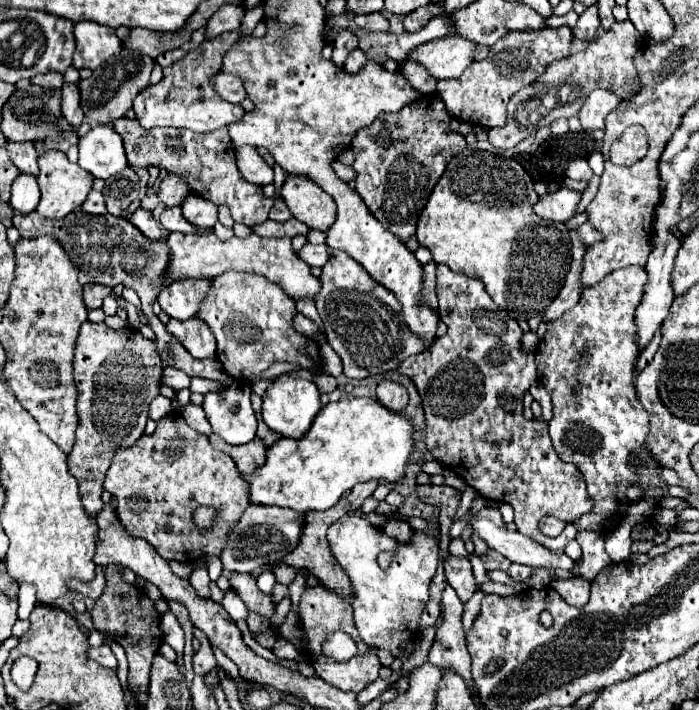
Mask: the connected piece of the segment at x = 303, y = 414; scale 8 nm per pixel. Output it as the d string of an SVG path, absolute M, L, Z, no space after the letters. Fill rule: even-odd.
M296 374L276 376L262 396L262 420L268 424L268 428L288 438L300 438L310 428L320 408L322 404L318 388L312 382L298 378Z

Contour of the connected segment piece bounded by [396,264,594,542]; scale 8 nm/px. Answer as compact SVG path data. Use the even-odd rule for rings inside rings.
M436 264L436 296L438 296L438 302L440 302L440 306L438 306L438 310L440 310L440 320L448 326L446 336L436 338L434 344L432 344L432 348L420 352L420 354L416 354L416 356L410 356L408 360L404 360L404 362L396 368L398 374L408 376L408 378L414 382L416 390L418 390L418 394L420 394L420 398L422 398L422 408L424 408L424 414L426 414L426 448L432 452L434 460L436 460L440 466L460 472L460 478L464 478L466 484L468 484L470 488L474 488L482 498L510 504L510 506L514 508L514 524L516 524L516 528L518 528L520 534L526 534L526 536L530 536L530 538L534 538L534 540L544 542L546 536L540 536L540 530L538 530L538 522L540 522L542 516L552 514L552 516L558 516L562 522L574 522L578 516L582 516L582 514L586 514L588 510L592 510L592 504L594 504L594 502L592 502L590 496L588 496L588 490L586 490L582 472L580 472L574 464L566 464L566 462L562 462L562 460L556 456L556 452L554 452L554 448L552 448L552 440L550 440L550 436L548 436L547 423L537 419L526 420L526 418L522 416L522 396L524 396L524 392L536 382L534 354L522 350L522 342L520 342L520 340L522 340L522 328L518 326L518 322L516 322L514 318L510 318L510 314L508 314L506 310L500 310L500 308L494 304L494 300L486 294L486 290L484 290L484 286L482 286L482 282L480 282L478 278L466 276L464 272L452 272L446 264Z

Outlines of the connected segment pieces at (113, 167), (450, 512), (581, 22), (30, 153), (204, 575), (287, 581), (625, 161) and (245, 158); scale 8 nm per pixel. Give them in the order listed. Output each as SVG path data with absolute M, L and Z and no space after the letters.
M110 124L94 126L86 136L78 140L78 148L80 148L78 164L94 178L108 180L112 174L128 166L124 144Z
M416 486L416 494L422 502L426 504L434 504L440 510L440 532L442 532L442 540L440 540L440 550L448 552L448 530L450 530L450 522L454 520L454 514L460 506L460 492L450 488L450 486Z
M590 6L586 8L580 16L578 16L578 24L572 28L574 38L578 40L594 40L596 32L598 32L600 20L598 20L598 6Z
M8 142L8 152L14 160L14 164L18 166L20 172L26 174L34 174L38 172L38 152L34 148L34 142Z
M206 568L194 570L188 582L192 584L192 588L196 590L196 594L200 598L210 598L210 586L208 586L210 584L210 578L208 578L208 570Z
M280 564L278 572L274 572L276 576L276 582L284 584L284 586L290 586L294 582L294 576L296 576L296 570L294 568L284 568L284 564Z
M632 124L610 148L610 162L618 166L630 166L648 154L648 134L642 126Z
M242 146L236 152L236 164L240 174L258 186L266 186L274 180L274 172L272 168L264 162L264 158L258 154L258 150L254 146Z

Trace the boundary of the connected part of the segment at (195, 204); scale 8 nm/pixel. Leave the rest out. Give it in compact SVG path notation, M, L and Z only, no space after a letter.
M186 196L186 200L182 202L182 216L198 226L198 228L214 228L214 224L218 222L218 210L216 210L216 204L200 198L200 196Z

